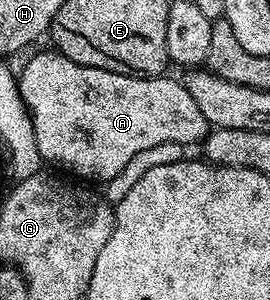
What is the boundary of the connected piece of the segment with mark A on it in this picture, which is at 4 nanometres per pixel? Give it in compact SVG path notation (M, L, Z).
M54 49L37 52L24 65L23 72L18 72L17 80L19 96L31 117L40 160L44 164L60 163L76 171L83 181L106 181L117 177L117 173L121 173L121 169L125 169L125 165L129 165L137 153L145 153L145 149L170 143L198 144L208 134L208 121L201 109L197 109L197 101L193 101L186 86L180 80L178 83L175 79L167 78L142 79L96 67L82 67Z

